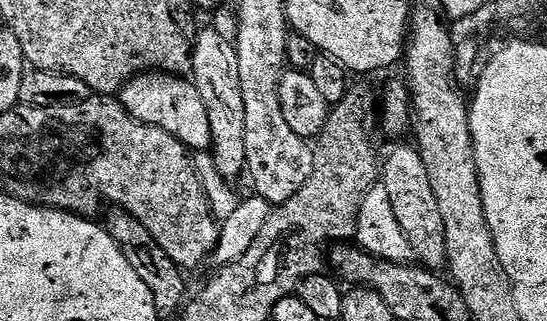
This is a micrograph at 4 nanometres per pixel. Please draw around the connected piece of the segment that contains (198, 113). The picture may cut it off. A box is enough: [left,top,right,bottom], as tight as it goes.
[121,73,212,151]

